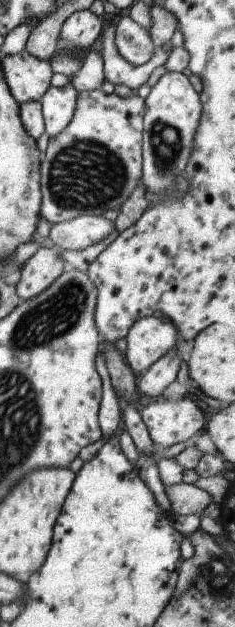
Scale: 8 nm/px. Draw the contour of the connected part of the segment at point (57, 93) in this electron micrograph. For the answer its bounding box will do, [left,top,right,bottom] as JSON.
[39,79,76,137]

